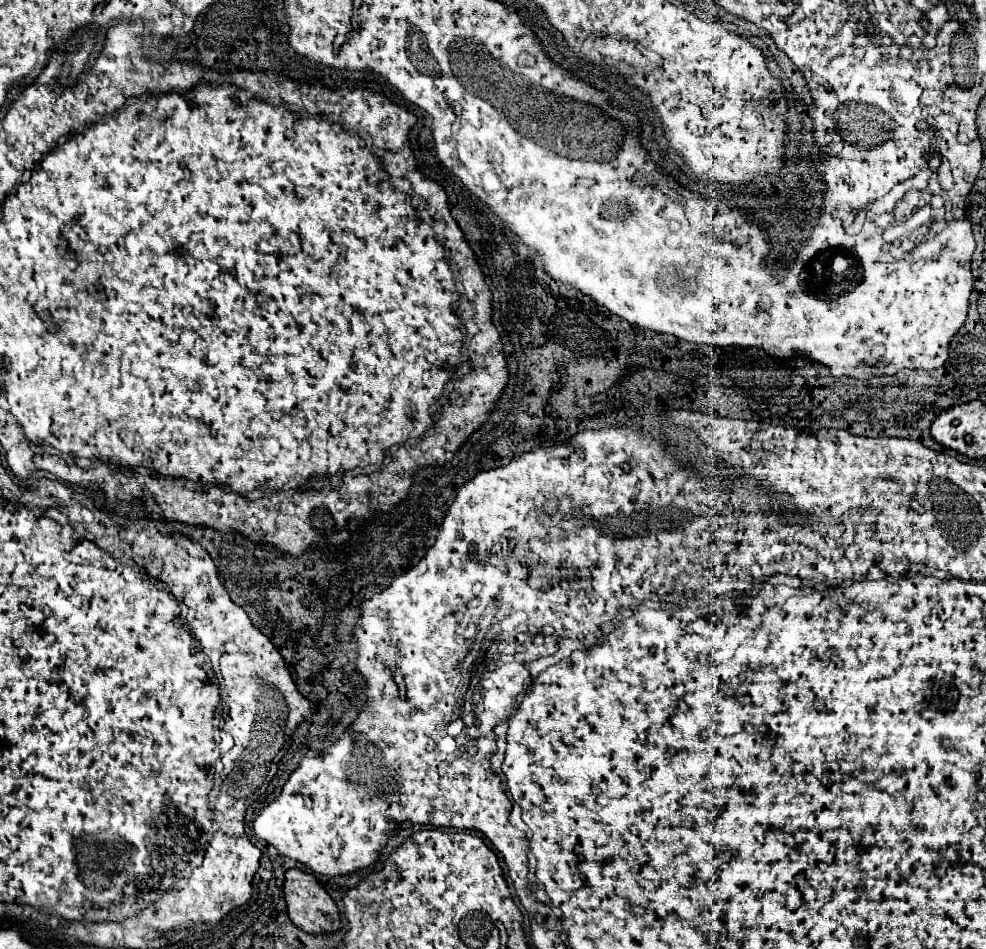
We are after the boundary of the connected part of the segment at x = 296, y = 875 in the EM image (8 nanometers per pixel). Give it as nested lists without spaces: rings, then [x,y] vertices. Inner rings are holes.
[[[289,868],[285,872],[285,902],[289,918],[305,932],[339,930],[339,910],[323,884],[309,872]],[[331,916],[333,920],[327,920]]]

